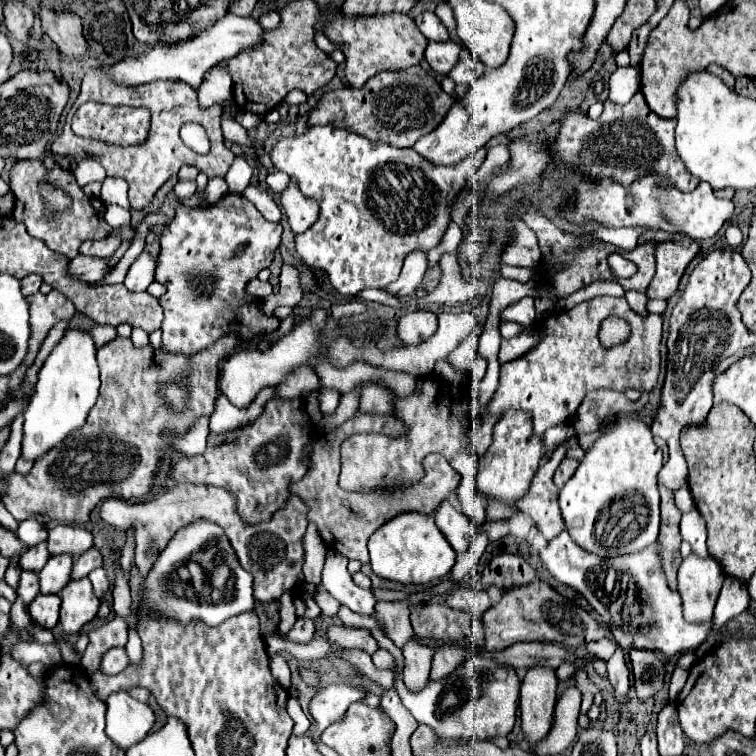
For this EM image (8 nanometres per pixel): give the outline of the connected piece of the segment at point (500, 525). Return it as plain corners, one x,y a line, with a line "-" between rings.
503,520
501,522
490,522
488,524
483,523
477,530
483,530
487,534
489,541
495,542
509,534
509,524
503,522

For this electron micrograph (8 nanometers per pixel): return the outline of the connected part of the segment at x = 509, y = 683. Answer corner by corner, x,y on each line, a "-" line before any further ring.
377,650
371,654
377,668
391,670
395,690
403,706
413,714
419,724
425,724
437,732
439,738
473,738
487,740
493,736
507,736
515,724
517,700
519,700
519,674
513,668
503,668
493,660
481,658
479,654
465,660
463,668
457,668
443,680
427,682
425,690
411,692
405,684
399,684
399,674
395,672
395,660
391,652

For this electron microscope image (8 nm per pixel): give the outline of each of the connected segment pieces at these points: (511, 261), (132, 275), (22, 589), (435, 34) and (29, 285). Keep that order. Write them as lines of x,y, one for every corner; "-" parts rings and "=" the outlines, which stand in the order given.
510,216
514,227
513,238
503,251
503,264
533,268
541,264
541,248
537,244
535,232
527,228
527,224
520,217
=
141,252
141,256
133,262
125,276
125,286
131,292
145,292
147,286
155,280
155,258
149,256
147,252
=
23,570
17,592
25,604
31,604
31,600
35,600
35,596
39,594
39,576
29,572
29,570
=
423,12
415,18
415,22
427,40
435,40
435,42
449,40
449,32
447,32
445,24
435,16
435,12
=
29,274
27,278
23,278
21,292
23,292
23,296
31,296
31,294
35,294
40,289
42,284
43,278
39,274

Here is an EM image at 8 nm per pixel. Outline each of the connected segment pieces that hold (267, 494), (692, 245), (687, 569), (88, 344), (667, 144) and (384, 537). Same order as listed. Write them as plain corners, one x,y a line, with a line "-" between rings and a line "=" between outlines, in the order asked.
271,398
255,422
225,434
211,432
205,452
193,458
179,458
169,476
177,484
189,482
225,488
237,500
239,518
245,524
261,524
285,506
285,500
291,496
291,482
305,476
303,446
307,442
311,442
311,424
309,416
299,412
299,400
=
667,240
655,246
655,264
657,272
647,288
647,298
669,300
677,292
677,284
687,268
687,264
697,256
699,242
681,242
=
691,554
679,568
679,594
683,598
683,614
689,622
705,622
713,618
713,608
723,586
723,572
713,558
=
67,330
65,336
49,354
49,358
45,360
39,372
35,394
25,410
23,448
21,448
23,458
37,460
39,456
55,448
59,442
63,442
71,430
81,428
97,400
97,390
99,390
99,368
95,360
95,342
91,334
85,330
=
637,92
625,106
605,102
605,110
597,120
591,120
579,112
569,112
557,142
551,144
551,150
565,162
573,164
579,172
589,172
593,178
611,178
623,186
629,186
643,172
665,174
669,176
671,184
683,192
695,190
699,184
699,178
687,172
685,164
675,152
675,120
663,120
655,116
645,104
641,92
=
403,512
403,516
389,520
387,524
383,524
383,528
379,528
377,532
371,534
369,556
371,568
379,578
399,582
399,584
431,584
451,572
457,554
451,548
451,544
445,540
443,532
435,526
433,516
423,516
421,512

